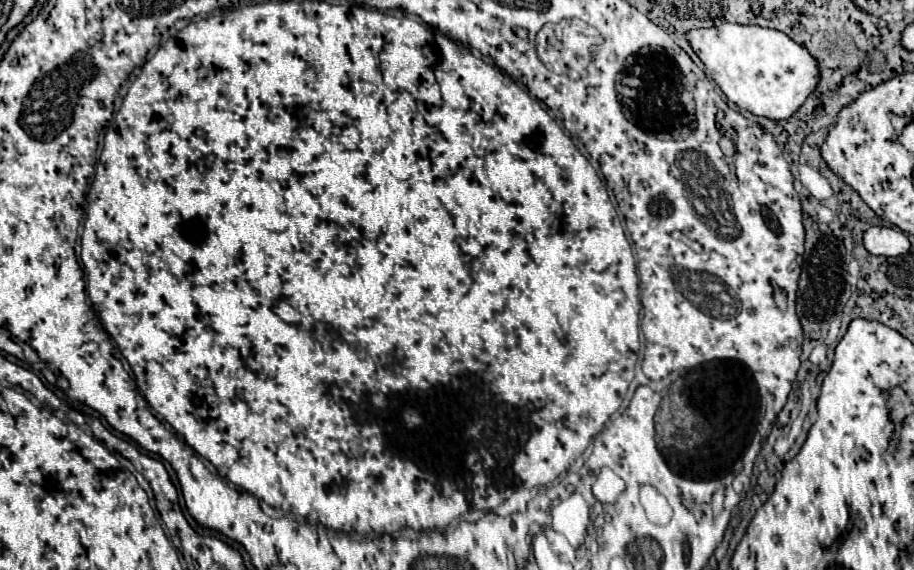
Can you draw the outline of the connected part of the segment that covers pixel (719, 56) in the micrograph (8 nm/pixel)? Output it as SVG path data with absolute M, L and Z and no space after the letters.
M723 22L713 28L693 28L685 36L723 94L755 116L785 120L817 86L819 70L811 54L779 30Z

